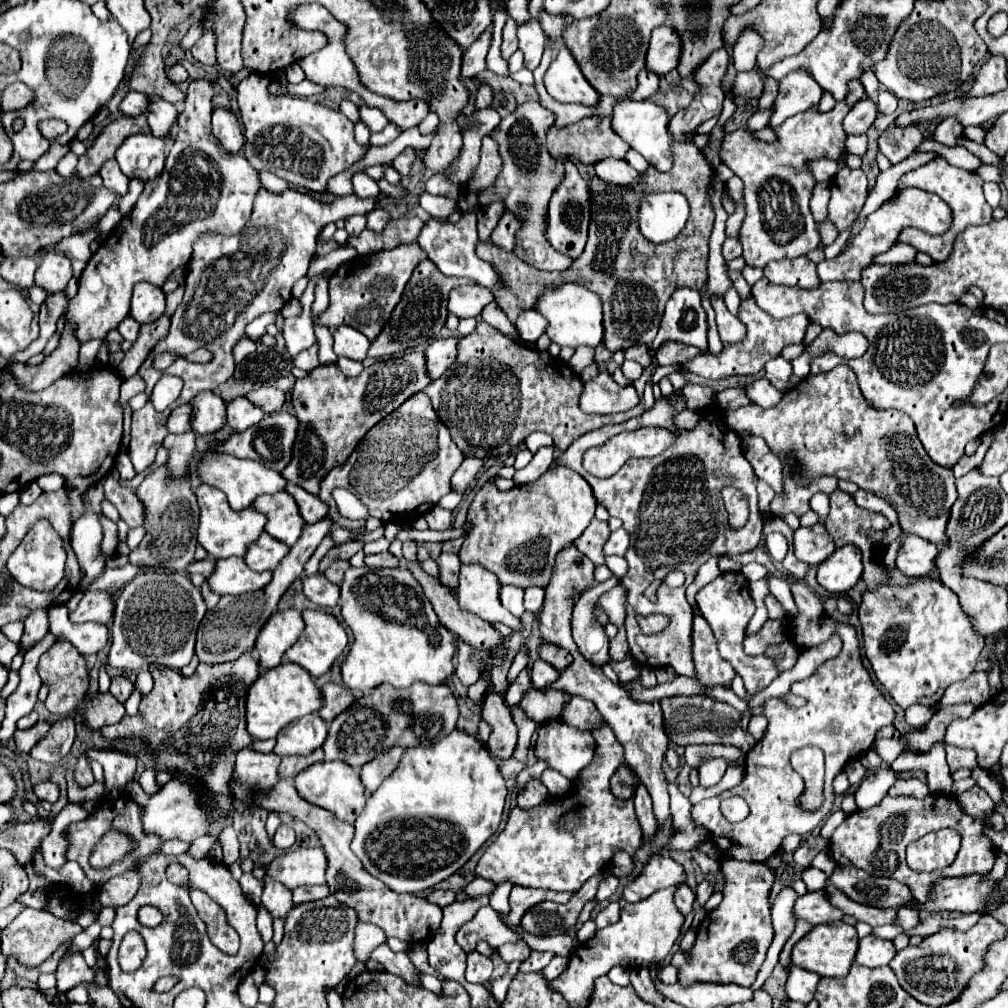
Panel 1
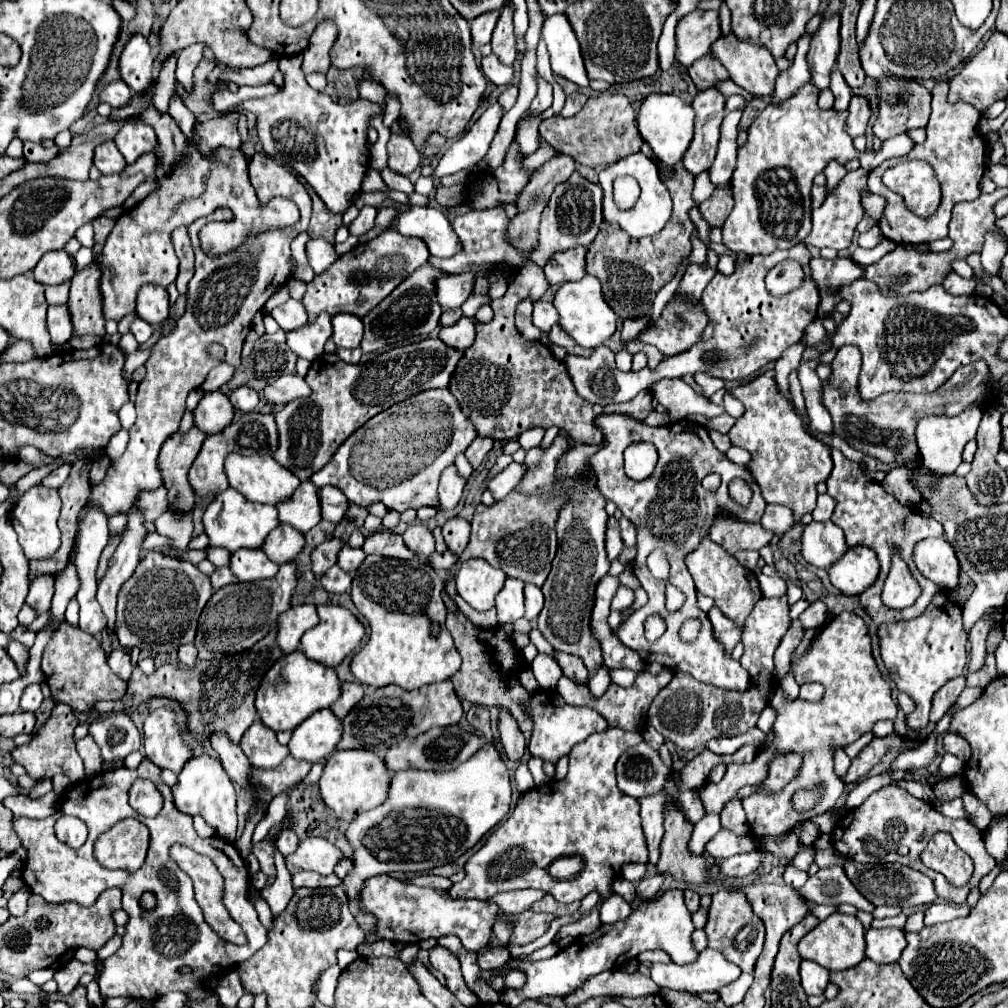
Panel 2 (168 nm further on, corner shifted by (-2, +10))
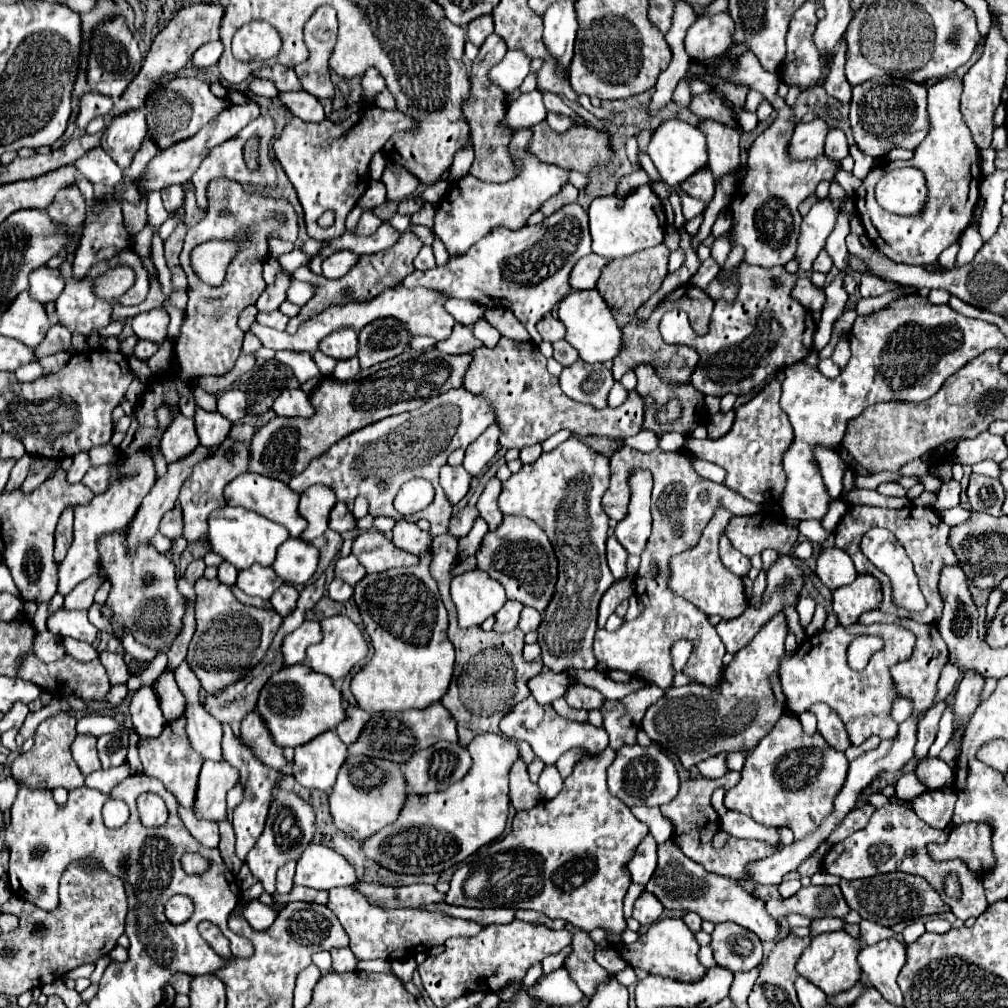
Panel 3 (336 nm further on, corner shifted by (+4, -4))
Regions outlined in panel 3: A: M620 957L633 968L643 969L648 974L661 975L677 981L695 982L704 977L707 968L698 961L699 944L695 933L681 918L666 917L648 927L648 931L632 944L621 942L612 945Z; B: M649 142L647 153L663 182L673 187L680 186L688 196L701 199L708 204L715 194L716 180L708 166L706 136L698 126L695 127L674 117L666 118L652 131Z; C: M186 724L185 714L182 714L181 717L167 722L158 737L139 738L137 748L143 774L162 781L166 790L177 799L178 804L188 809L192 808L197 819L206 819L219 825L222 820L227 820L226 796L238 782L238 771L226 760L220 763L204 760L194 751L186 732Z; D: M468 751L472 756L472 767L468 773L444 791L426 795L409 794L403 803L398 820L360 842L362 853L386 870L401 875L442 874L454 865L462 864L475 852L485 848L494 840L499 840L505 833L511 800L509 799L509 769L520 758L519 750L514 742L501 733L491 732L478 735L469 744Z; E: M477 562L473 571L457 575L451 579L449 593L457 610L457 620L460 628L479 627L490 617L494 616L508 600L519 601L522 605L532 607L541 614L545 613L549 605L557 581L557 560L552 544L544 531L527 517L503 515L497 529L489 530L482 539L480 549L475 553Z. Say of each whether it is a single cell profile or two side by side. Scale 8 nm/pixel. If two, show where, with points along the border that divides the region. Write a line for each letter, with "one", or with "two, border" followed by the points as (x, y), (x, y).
A: one
B: two, border (707, 166), (694, 171), (680, 185)
C: two, border (205, 760), (198, 773), (192, 808)
D: one
E: two, border (476, 568), (483, 570), (490, 577), (494, 578), (501, 585), (509, 599)

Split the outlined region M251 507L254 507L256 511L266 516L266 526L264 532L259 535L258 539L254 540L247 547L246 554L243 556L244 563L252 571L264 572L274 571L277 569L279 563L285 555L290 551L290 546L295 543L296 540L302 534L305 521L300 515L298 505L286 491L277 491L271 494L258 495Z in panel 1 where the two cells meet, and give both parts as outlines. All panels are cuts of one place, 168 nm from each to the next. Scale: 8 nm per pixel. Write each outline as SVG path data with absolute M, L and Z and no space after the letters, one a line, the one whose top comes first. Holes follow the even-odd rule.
M286 491L258 495L251 507L266 516L264 532L277 541L291 546L302 534L305 521L294 498Z
M263 532L258 539L254 540L254 543L247 547L243 559L246 566L252 571L273 572L289 551L290 546L288 544L279 542L271 535Z

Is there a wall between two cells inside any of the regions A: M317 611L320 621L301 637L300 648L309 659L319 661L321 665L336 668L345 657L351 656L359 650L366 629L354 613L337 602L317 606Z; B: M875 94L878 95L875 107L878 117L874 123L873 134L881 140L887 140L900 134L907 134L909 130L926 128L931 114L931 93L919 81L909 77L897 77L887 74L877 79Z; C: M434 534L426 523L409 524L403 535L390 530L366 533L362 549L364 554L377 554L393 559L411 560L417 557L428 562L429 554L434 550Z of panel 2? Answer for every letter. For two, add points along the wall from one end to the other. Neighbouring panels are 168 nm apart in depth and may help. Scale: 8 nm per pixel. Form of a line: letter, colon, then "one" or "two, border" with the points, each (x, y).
A: one
B: one
C: two, border (402, 535), (403, 542), (418, 556)

